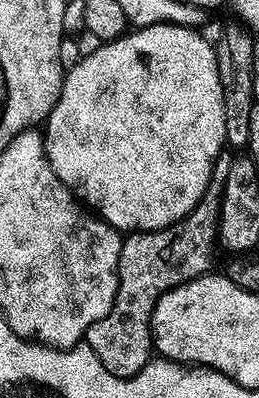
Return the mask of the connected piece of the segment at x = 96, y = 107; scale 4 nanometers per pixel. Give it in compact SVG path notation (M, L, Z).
M152 24L146 28L129 30L116 39L102 42L95 54L82 56L74 68L64 73L61 96L43 128L45 157L48 158L49 165L55 170L57 177L69 187L78 201L84 202L96 215L105 219L112 228L116 228L122 234L157 232L183 219L203 198L211 182L213 164L226 147L223 91L217 69L217 54L214 45L209 45L201 34L198 29L186 28L184 24Z

